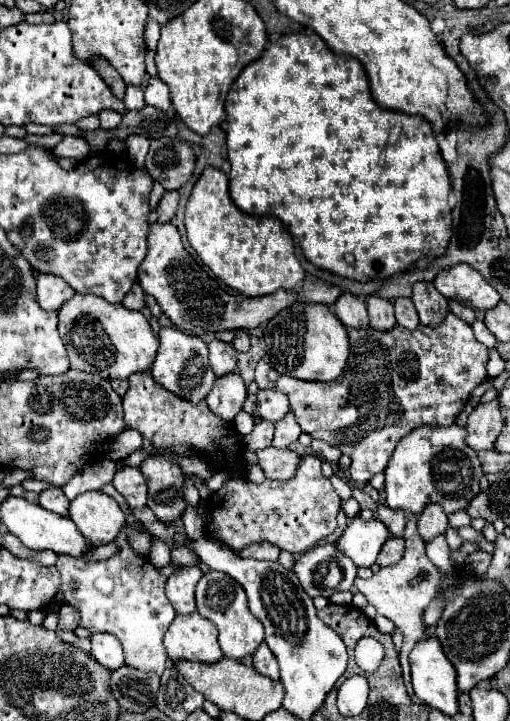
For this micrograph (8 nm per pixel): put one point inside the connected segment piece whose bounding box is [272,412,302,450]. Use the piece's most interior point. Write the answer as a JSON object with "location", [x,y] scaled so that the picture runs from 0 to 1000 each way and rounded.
{"location":[563,598]}

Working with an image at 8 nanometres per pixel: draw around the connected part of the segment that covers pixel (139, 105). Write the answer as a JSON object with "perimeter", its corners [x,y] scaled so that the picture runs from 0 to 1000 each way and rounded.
{"perimeter":[[[247,122],[247,133],[243,133],[243,144],[251,153],[278,153],[282,150],[282,128],[278,122]]]}

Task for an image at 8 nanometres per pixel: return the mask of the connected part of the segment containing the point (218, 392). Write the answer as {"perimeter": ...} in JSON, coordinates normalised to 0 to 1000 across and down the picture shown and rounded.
{"perimeter":[[[459,516],[447,521],[424,524],[424,530],[404,552],[404,560],[424,577],[431,577],[443,585],[455,585],[459,577],[475,569],[478,555],[482,555],[482,535],[478,535],[471,519]]]}

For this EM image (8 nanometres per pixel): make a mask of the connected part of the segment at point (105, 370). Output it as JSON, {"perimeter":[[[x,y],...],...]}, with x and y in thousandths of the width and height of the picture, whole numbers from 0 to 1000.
{"perimeter":[[[149,408],[141,416],[133,416],[133,422],[125,422],[125,427],[118,427],[114,436],[118,436],[114,458],[133,483],[141,513],[192,519],[196,524],[208,524],[208,527],[220,527],[220,524],[243,527],[267,516],[294,513],[294,508],[302,505],[302,494],[310,485],[310,469],[298,460],[290,444],[278,438],[278,433],[251,430],[239,422],[216,422],[204,413],[184,411],[184,408]]]}

